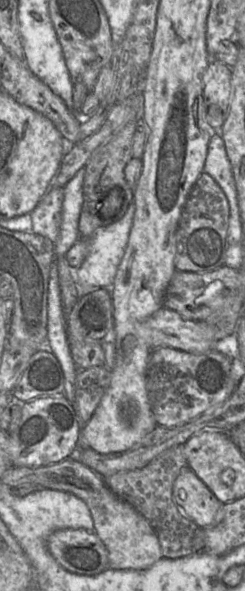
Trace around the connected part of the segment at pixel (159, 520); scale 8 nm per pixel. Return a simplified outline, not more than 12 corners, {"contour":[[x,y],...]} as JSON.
{"contour":[[183,445],[146,466],[103,477],[155,529],[163,557],[205,547],[173,485]]}

